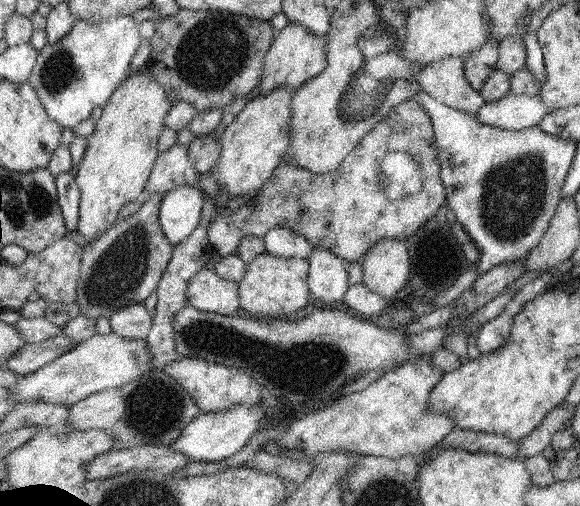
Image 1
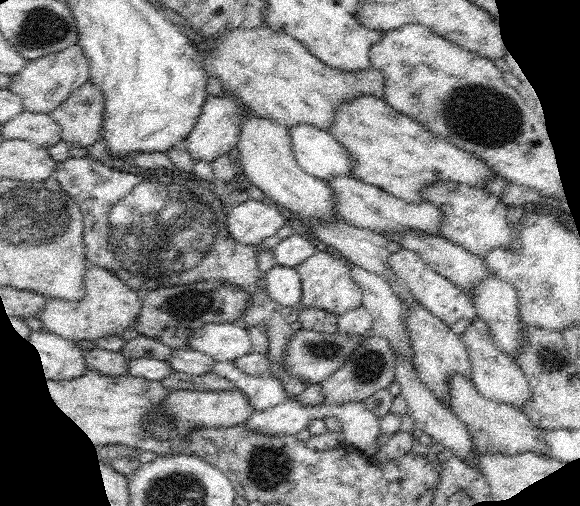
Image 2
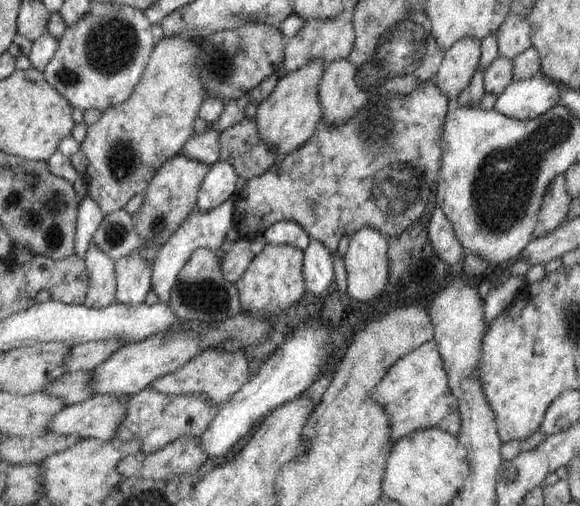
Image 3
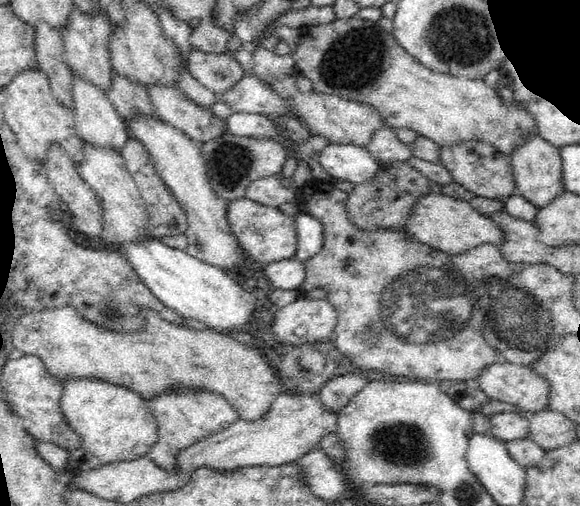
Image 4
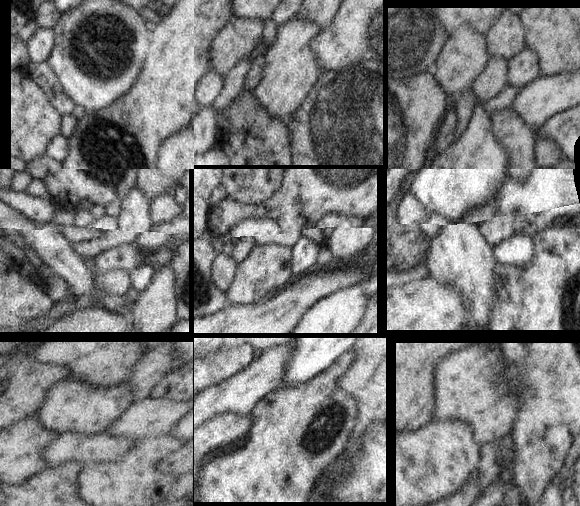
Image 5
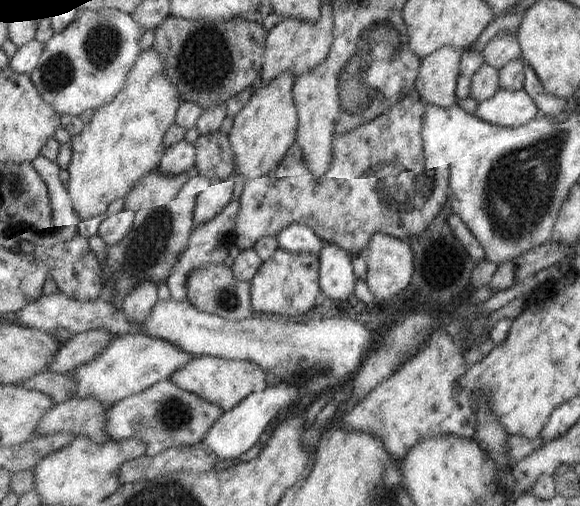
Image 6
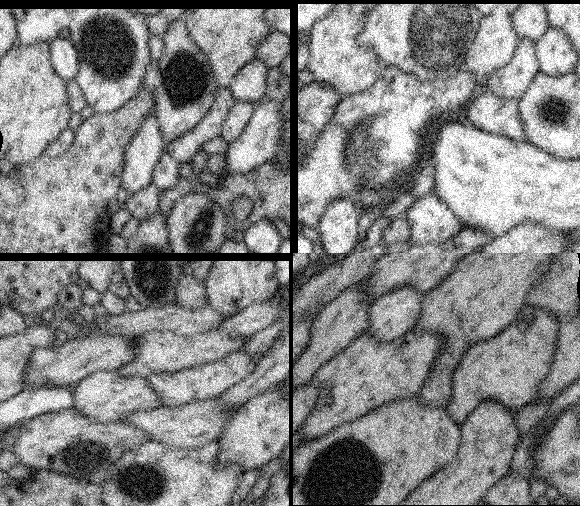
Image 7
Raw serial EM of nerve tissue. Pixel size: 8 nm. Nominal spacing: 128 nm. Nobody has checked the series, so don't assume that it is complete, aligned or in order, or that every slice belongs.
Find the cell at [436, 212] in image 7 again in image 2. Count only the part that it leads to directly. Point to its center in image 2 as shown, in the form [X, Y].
[215, 133]

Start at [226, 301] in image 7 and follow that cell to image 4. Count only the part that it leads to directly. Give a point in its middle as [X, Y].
[268, 234]

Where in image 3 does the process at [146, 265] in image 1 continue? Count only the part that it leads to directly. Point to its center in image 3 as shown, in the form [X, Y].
[172, 195]

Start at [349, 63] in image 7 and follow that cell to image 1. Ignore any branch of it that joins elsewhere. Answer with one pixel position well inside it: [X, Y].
[254, 144]

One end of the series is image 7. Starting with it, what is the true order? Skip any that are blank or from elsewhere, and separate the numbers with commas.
7, 2, 5, 4, 3, 6, 1

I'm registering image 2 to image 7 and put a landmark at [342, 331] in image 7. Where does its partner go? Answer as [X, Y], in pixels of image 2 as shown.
[339, 181]

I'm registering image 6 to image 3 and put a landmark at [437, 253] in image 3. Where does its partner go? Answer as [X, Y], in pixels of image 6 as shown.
[452, 250]

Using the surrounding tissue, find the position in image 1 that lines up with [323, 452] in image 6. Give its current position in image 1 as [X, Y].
[316, 457]

